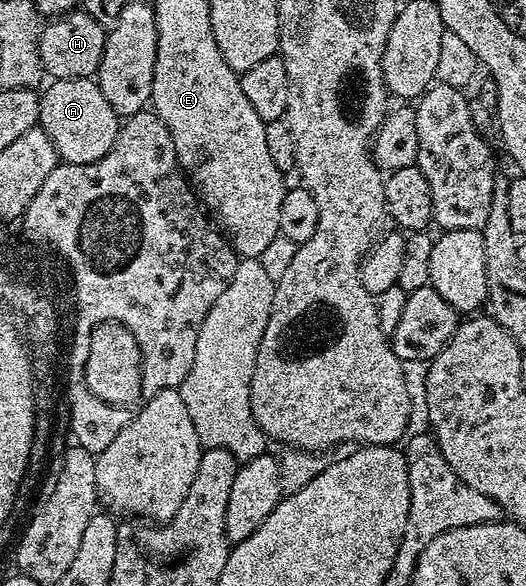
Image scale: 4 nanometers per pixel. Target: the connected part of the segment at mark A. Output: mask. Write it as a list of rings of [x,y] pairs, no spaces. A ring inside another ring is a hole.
[[[57,78],[40,97],[38,125],[53,140],[63,162],[89,164],[101,160],[113,148],[119,135],[121,119],[109,108],[98,81],[91,78]]]

